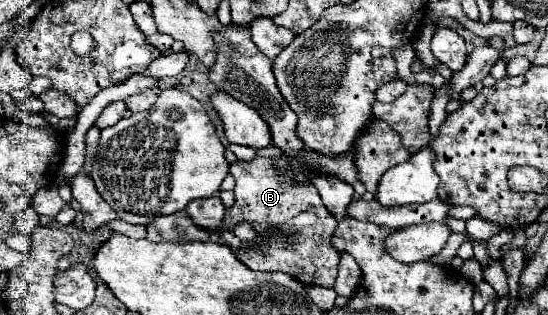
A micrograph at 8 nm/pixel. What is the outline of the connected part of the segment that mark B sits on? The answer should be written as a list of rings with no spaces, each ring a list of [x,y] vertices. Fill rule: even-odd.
[[[287,156],[235,162],[229,166],[229,174],[235,178],[235,204],[225,212],[223,230],[233,232],[239,222],[247,222],[257,232],[257,240],[239,246],[235,256],[251,270],[285,272],[305,286],[333,288],[339,252],[331,246],[329,238],[337,228],[337,220],[321,204],[315,186],[295,180]]]

